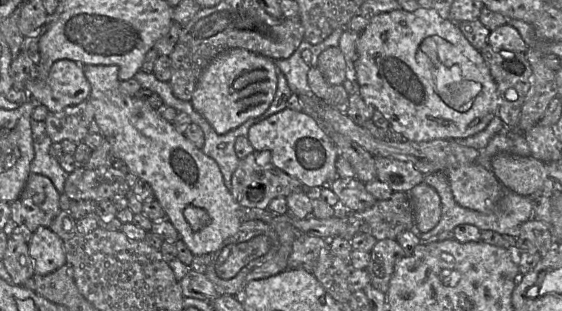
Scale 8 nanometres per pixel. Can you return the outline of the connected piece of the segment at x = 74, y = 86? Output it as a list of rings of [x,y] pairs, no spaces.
[[[66,59],[56,61],[46,79],[30,79],[24,90],[52,113],[89,100],[91,94],[82,66]]]

